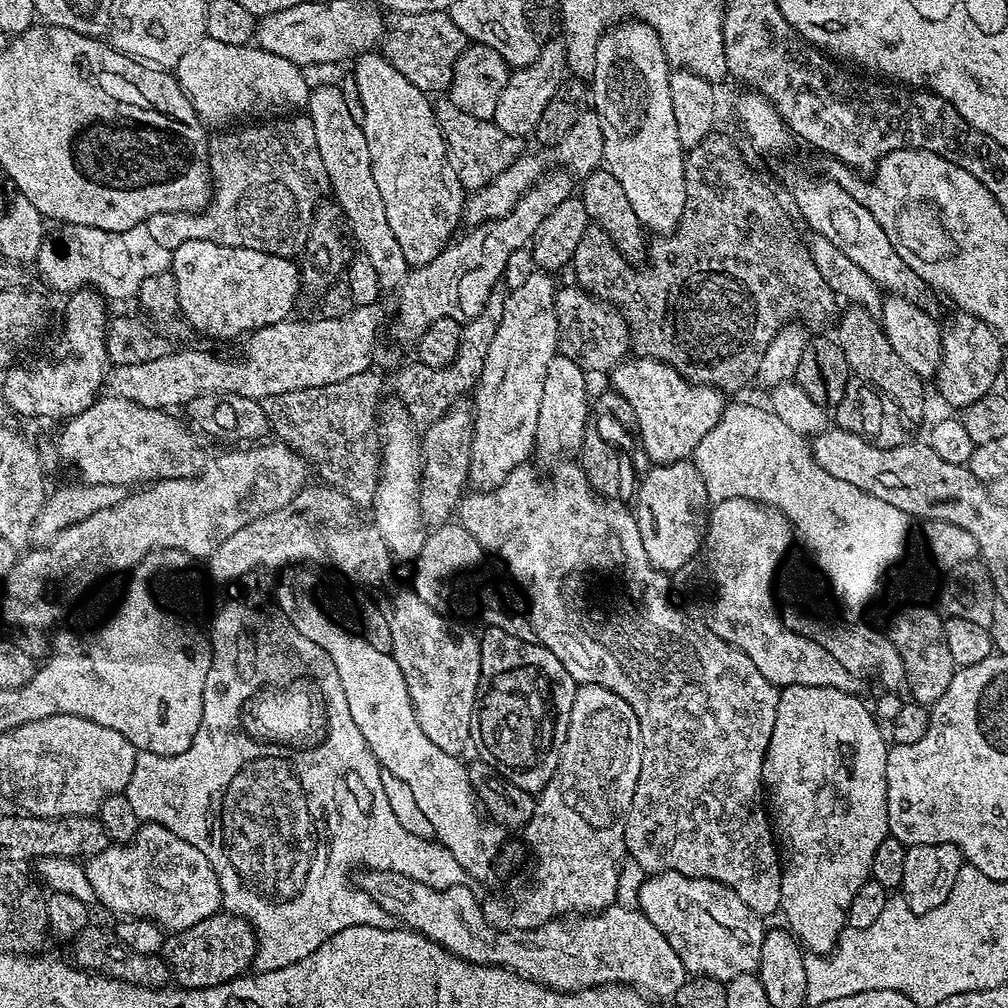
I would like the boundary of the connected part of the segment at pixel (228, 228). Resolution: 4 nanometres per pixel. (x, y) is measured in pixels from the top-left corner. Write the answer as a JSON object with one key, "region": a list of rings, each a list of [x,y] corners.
{"region":[[[296,114],[291,118],[272,118],[269,124],[252,122],[249,128],[236,126],[231,130],[220,130],[208,142],[208,169],[212,171],[213,185],[240,184],[240,196],[236,192],[217,191],[209,205],[202,212],[167,212],[154,214],[148,219],[151,237],[169,249],[182,246],[191,240],[213,240],[235,248],[253,248],[266,254],[296,258],[303,253],[308,237],[308,227],[312,224],[312,214],[317,211],[316,195],[325,191],[328,176],[322,166],[322,154],[318,154],[318,138],[314,138],[314,126],[306,114]]]}

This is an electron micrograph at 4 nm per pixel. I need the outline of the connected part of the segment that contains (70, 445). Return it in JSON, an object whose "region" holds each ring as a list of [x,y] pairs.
{"region":[[[101,395],[86,410],[71,417],[63,425],[60,437],[56,440],[56,452],[68,464],[73,464],[80,471],[80,480],[86,484],[115,484],[126,486],[135,480],[150,481],[150,474],[159,467],[161,453],[183,452],[190,449],[192,436],[175,420],[171,411],[162,408],[138,406],[121,396]]]}

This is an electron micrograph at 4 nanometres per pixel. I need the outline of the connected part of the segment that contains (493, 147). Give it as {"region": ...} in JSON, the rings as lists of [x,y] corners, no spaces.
{"region":[[[451,98],[437,99],[434,109],[440,133],[444,135],[448,147],[448,160],[466,190],[483,187],[525,151],[525,141],[521,137],[506,134],[506,130],[498,130],[492,119],[483,120],[462,112],[458,106],[454,106]]]}

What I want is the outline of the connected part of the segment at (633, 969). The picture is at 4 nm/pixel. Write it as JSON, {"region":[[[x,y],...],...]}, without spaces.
{"region":[[[368,870],[363,874],[365,876],[358,880],[359,885],[382,905],[385,913],[391,917],[392,915],[397,916],[400,919],[397,921],[401,925],[411,928],[413,932],[421,932],[435,944],[441,944],[455,956],[460,956],[472,964],[495,964],[517,972],[519,976],[531,977],[533,975],[533,940],[538,947],[549,948],[550,951],[557,952],[560,956],[569,956],[576,963],[553,966],[550,984],[560,992],[578,992],[581,988],[595,988],[602,984],[627,984],[652,998],[661,998],[660,996],[672,998],[675,997],[678,986],[682,986],[686,979],[686,969],[682,958],[678,958],[674,946],[666,942],[662,930],[658,930],[658,926],[654,926],[654,922],[650,922],[650,918],[646,918],[643,912],[620,902],[611,904],[609,908],[603,908],[601,912],[580,914],[575,918],[553,918],[533,932],[497,930],[484,917],[485,905],[476,901],[476,896],[468,889],[467,883],[437,887],[434,884],[423,884],[414,878],[403,876],[401,872]]]}

